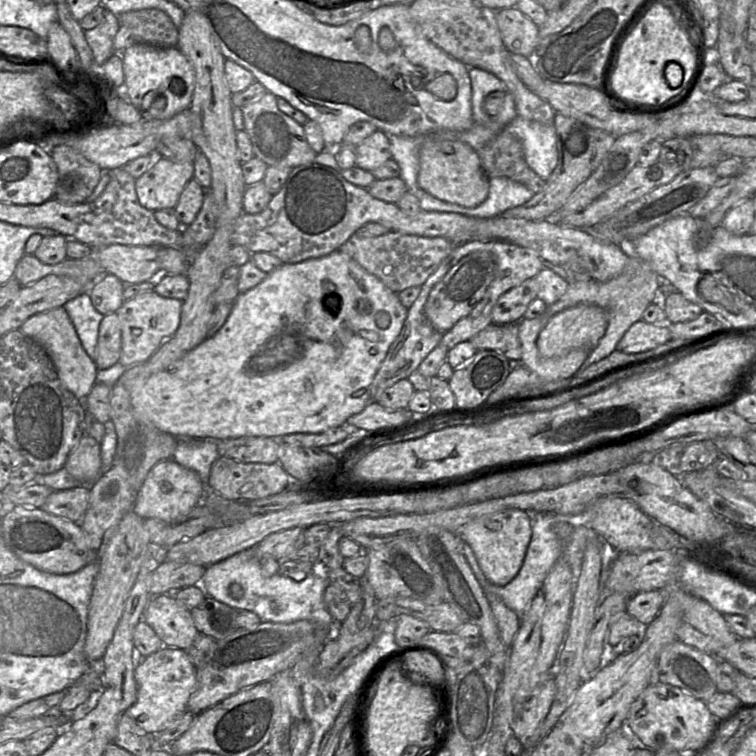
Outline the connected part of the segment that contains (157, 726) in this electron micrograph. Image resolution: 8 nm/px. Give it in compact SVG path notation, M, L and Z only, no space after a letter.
M163 646L137 662L134 679L137 700L125 712L152 736L166 729L187 710L188 701L197 686L197 669L185 650Z

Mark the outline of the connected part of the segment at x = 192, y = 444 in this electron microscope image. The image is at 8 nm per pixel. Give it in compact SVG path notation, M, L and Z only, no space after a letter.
M179 439L172 459L195 471L207 490L210 469L219 456L217 441L214 439Z

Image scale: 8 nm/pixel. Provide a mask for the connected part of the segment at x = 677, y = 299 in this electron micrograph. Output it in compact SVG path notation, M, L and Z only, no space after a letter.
M667 282L662 284L661 304L667 317L667 323L690 322L703 312L699 305L687 300Z

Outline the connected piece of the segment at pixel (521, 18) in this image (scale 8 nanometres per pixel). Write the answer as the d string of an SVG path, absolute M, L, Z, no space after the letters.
M516 7L497 11L496 20L506 49L513 54L532 57L539 44L539 26Z

